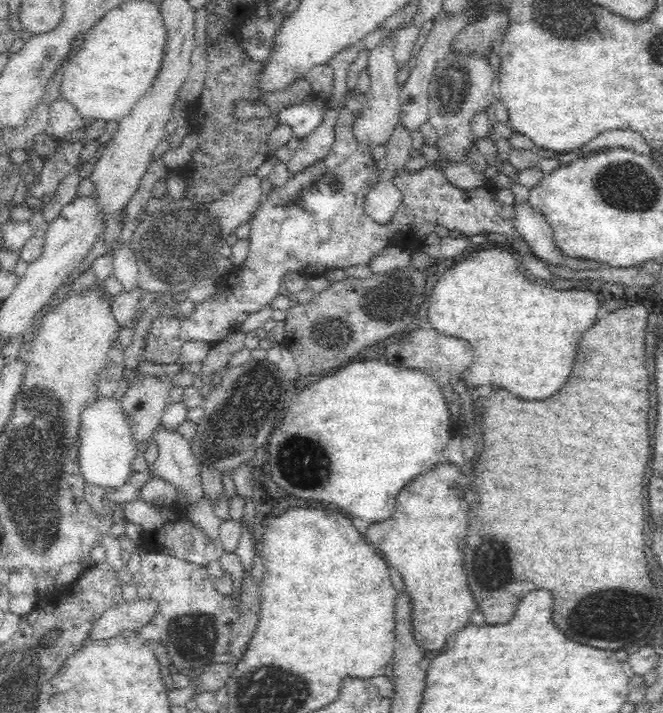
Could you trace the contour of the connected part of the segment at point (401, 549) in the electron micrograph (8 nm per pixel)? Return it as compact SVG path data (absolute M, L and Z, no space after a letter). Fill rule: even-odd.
M452 462L438 464L432 472L416 476L400 492L392 518L371 523L366 534L368 543L384 552L388 562L400 570L413 603L412 632L425 652L442 650L448 638L464 630L472 614L480 612L464 570L470 518L466 492L468 482L464 472Z

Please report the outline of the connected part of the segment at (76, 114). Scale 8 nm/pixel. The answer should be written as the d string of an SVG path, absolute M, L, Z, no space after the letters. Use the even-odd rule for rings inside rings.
M56 98L48 104L49 120L45 130L46 135L54 139L62 139L67 132L84 129L84 116L70 100Z

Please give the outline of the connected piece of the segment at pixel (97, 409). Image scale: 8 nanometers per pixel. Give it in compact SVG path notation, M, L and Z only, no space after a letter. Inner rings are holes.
M106 398L96 402L84 410L82 424L80 424L80 469L84 473L84 480L102 488L118 488L131 475L130 463L134 460L138 450L130 438L128 425L123 414L119 411L116 399Z

